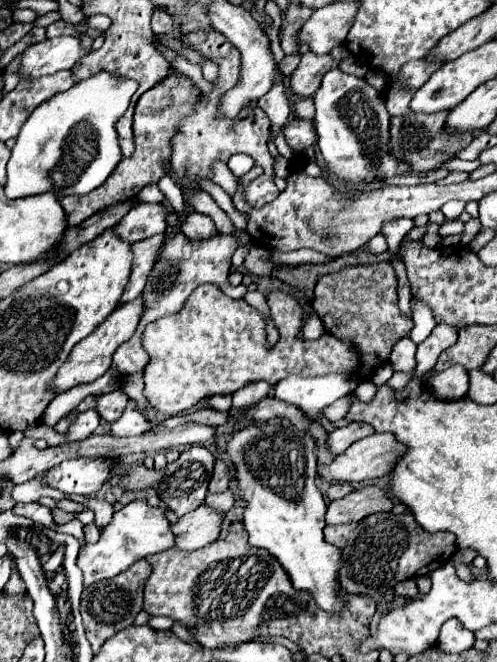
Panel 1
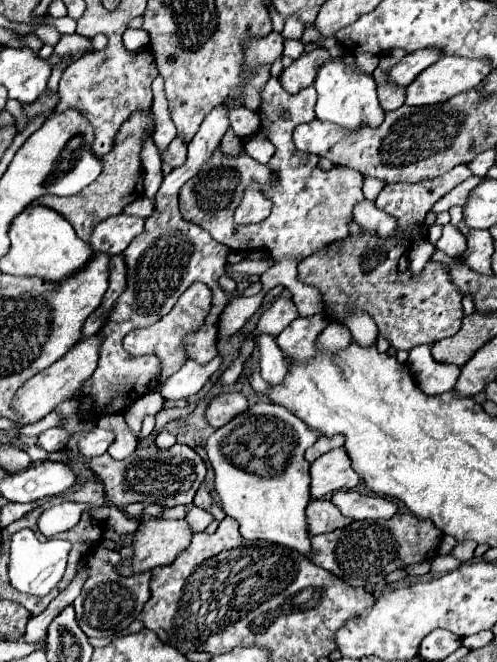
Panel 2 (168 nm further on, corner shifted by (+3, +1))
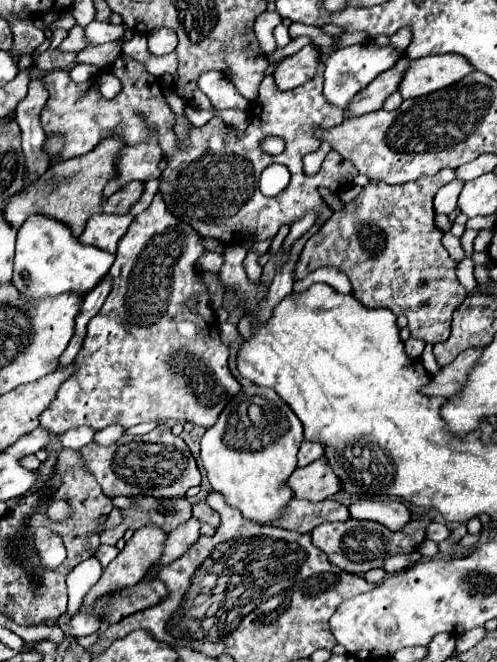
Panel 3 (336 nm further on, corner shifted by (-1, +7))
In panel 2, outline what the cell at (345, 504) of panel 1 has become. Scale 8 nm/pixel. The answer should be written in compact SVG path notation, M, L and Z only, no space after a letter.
M311 500L309 506L305 508L305 516L307 516L307 526L309 526L309 534L325 534L337 528L345 528L349 526L349 518L345 518L337 506L331 500Z

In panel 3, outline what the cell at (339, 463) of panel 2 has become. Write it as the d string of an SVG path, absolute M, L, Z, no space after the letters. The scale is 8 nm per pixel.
M319 458L309 466L297 468L293 478L289 478L289 486L293 488L295 498L319 502L337 494L341 490L341 480L325 462L325 458Z

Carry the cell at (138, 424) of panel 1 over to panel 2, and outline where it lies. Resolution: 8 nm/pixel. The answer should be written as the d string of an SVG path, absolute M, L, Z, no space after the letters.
M93 428L91 432L87 432L79 442L77 442L77 448L79 448L79 454L83 454L85 458L91 458L91 456L101 456L107 452L109 444L115 440L113 432L109 430L101 430L101 428Z

